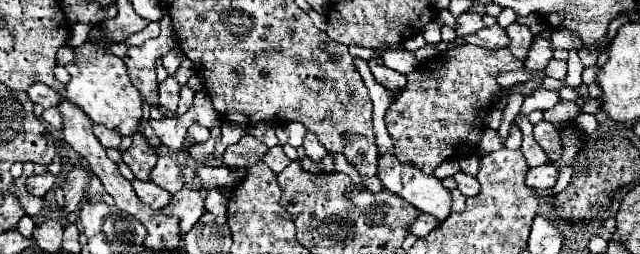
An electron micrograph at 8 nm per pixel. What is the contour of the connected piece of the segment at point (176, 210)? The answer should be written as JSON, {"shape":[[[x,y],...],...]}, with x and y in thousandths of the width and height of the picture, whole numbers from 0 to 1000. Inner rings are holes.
{"shape":[[[284,740],[269,772],[266,803],[256,819],[259,843],[281,858],[284,929],[291,929],[297,913],[297,898],[309,874],[309,858],[319,843],[319,780],[322,780],[322,756],[316,756],[316,748]]]}

